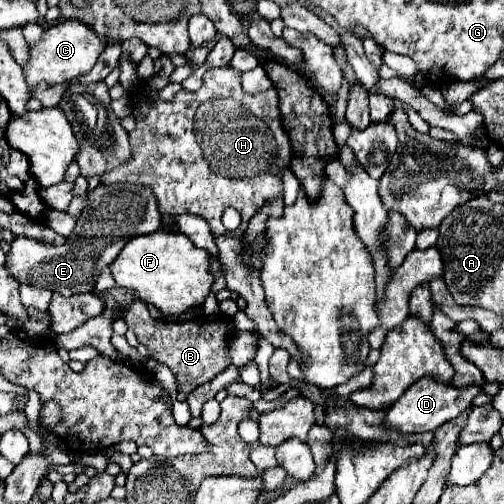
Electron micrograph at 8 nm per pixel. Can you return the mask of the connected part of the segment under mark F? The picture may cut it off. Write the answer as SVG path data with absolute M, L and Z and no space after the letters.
M153 232L131 238L111 264L111 274L117 286L129 288L147 304L153 304L163 314L183 314L193 306L201 306L211 292L213 276L209 272L211 254L197 248L185 234Z

